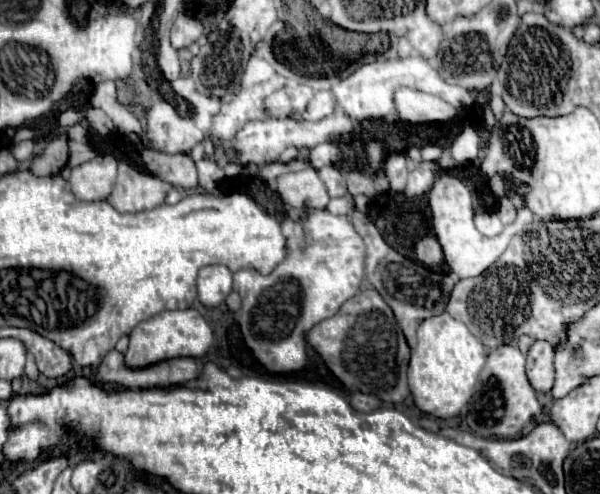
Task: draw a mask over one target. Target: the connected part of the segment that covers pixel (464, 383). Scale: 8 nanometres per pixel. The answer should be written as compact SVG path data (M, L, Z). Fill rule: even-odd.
M446 311L424 319L418 327L418 345L408 365L408 383L416 407L438 419L460 415L470 402L474 385L492 349L494 347L482 345L462 321L450 317Z

